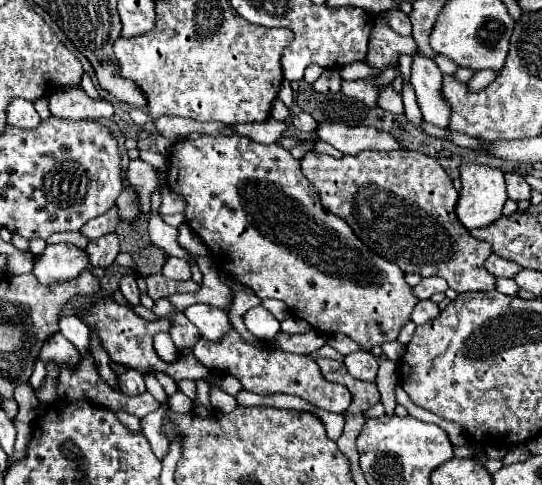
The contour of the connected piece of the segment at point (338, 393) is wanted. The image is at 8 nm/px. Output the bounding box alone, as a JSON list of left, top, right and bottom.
[192,330,352,412]

